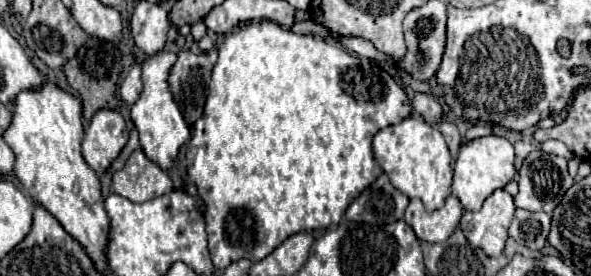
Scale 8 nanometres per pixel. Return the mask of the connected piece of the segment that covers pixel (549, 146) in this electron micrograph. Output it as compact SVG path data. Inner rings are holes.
M545 140L545 142L543 142L543 152L555 154L564 158L571 157L571 152L567 146L565 146L563 142L559 142L559 140Z

